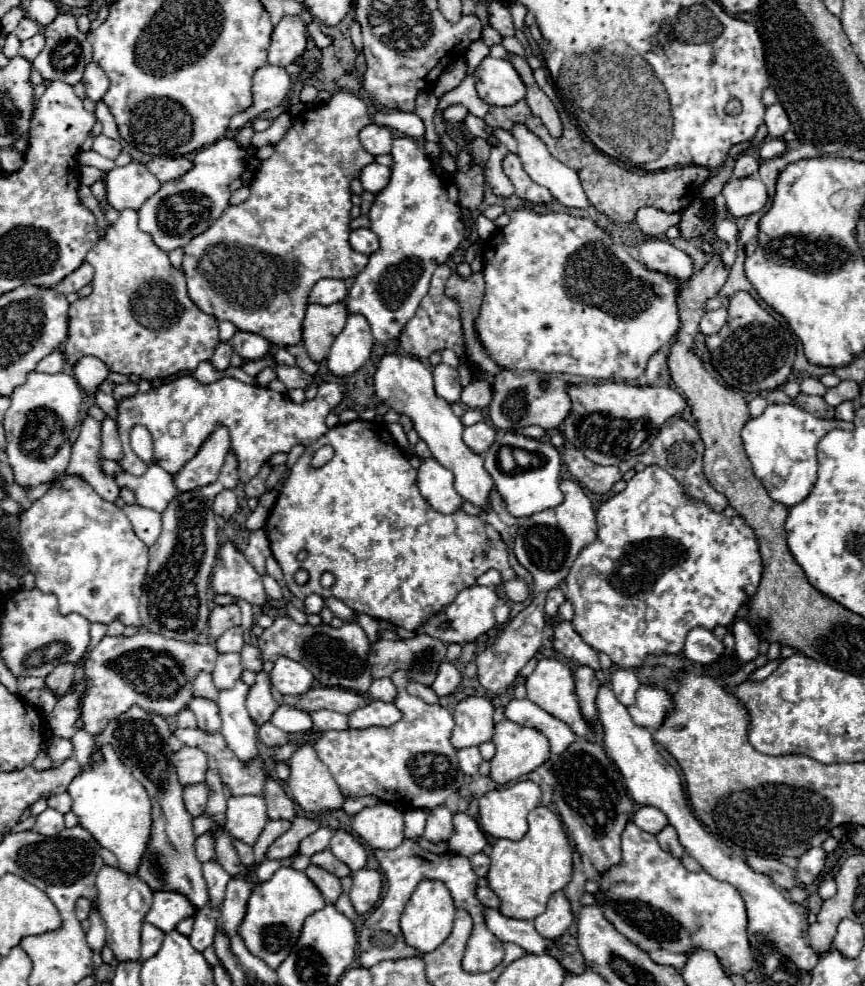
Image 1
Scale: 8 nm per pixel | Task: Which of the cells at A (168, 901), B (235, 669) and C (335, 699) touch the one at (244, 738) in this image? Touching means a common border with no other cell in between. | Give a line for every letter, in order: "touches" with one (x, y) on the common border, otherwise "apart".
A: apart
B: touches (230, 687)
C: apart

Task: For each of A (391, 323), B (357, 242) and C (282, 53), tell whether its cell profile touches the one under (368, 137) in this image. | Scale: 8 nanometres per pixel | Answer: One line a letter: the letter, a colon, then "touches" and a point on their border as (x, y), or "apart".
A: touches (391, 144)
B: apart
C: apart

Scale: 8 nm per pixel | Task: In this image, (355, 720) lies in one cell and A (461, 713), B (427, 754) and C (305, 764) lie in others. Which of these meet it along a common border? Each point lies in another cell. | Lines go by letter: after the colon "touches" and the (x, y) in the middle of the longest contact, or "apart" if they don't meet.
A: apart
B: touches (382, 726)
C: apart

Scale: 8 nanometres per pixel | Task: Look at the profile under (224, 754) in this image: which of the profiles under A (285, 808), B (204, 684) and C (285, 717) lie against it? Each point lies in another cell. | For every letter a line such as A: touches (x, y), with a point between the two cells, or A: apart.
A: touches (265, 785)
B: apart
C: apart

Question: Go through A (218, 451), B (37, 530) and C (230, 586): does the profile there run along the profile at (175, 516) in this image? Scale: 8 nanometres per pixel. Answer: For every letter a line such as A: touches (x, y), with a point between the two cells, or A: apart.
A: touches (211, 482)
B: touches (142, 589)
C: touches (213, 567)

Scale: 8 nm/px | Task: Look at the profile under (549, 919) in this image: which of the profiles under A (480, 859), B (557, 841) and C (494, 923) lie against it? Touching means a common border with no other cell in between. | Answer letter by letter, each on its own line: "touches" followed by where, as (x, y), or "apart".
A: apart
B: touches (547, 902)
C: touches (539, 932)

